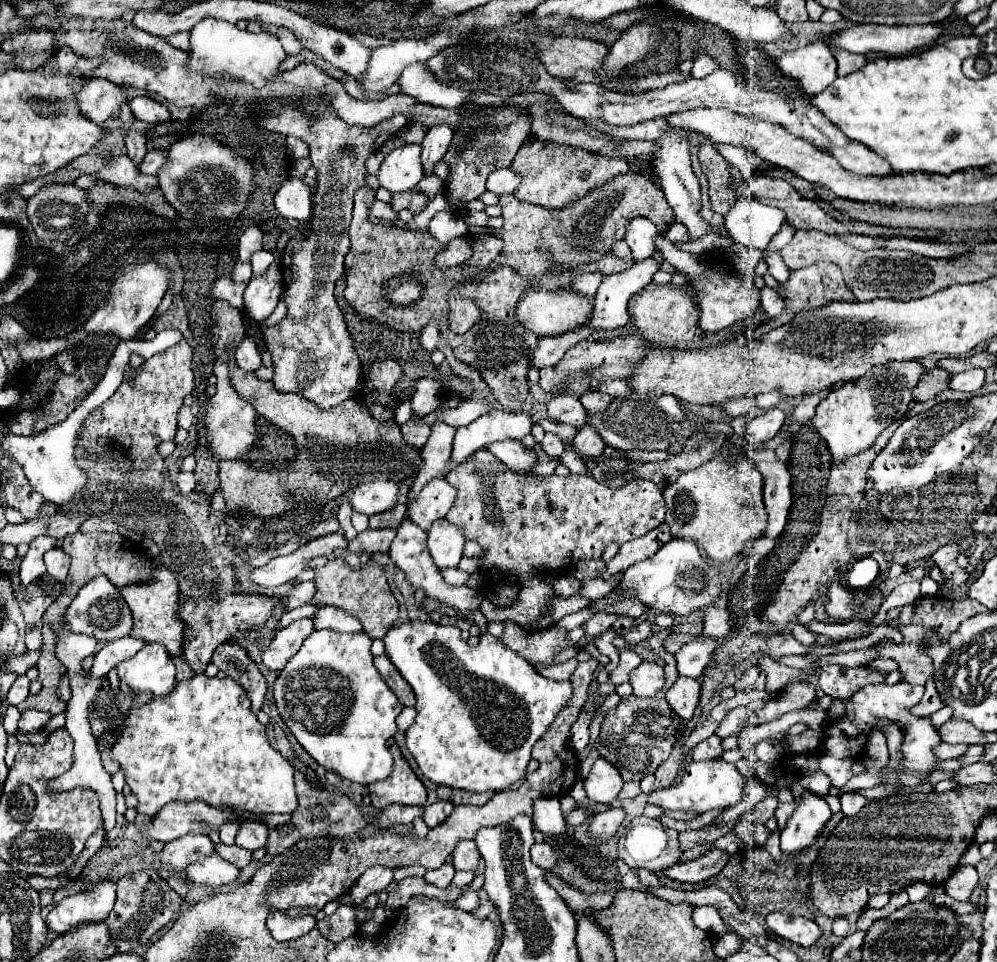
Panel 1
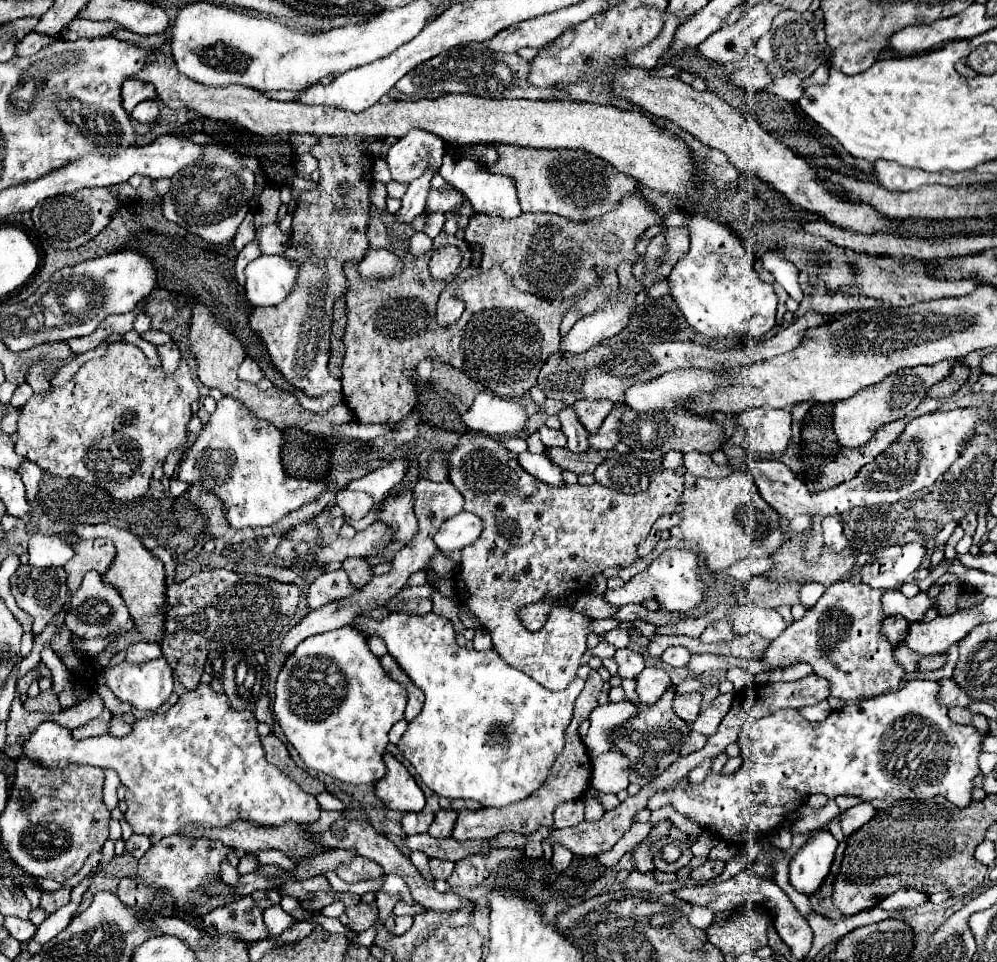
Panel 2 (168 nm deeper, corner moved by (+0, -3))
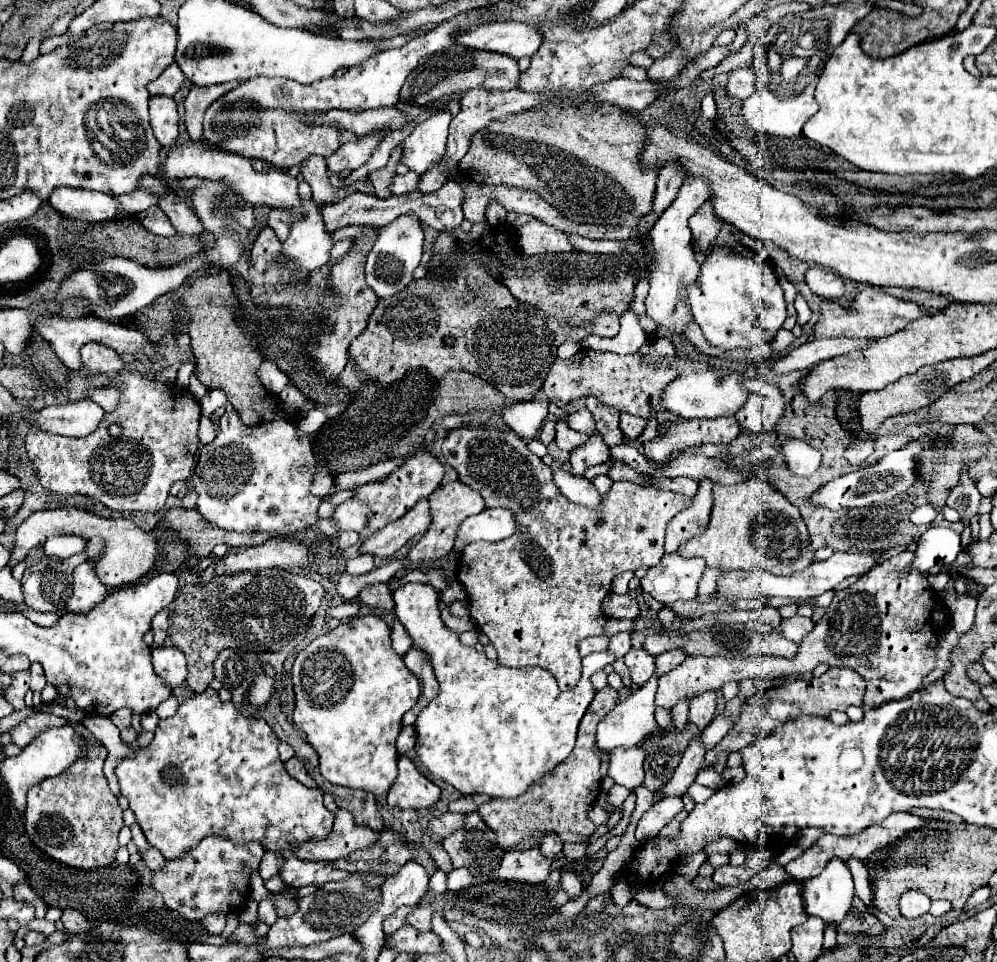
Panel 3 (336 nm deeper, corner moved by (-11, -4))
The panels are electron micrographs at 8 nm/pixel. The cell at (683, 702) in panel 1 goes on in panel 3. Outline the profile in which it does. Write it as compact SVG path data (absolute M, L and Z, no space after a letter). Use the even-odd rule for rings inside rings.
M706 691L704 695L692 697L690 699L688 721L694 723L702 731L710 725L712 717L714 717L714 709L716 709L716 693L714 691Z

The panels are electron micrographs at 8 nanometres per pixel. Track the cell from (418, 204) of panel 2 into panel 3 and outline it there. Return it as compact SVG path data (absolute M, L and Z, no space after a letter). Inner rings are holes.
M414 215L398 217L390 225L380 229L372 251L368 253L366 271L364 271L366 283L372 287L372 291L378 297L390 297L390 295L402 291L412 281L412 271L420 265L422 243L424 243L422 227L420 227L418 217L414 217Z

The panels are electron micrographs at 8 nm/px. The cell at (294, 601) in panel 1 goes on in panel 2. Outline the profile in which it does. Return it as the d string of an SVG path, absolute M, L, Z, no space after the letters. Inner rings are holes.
M335 570L335 572L325 572L321 574L307 592L307 608L319 608L331 600L339 600L339 598L347 598L353 596L355 592L359 592L357 588L351 586L347 574L343 570Z

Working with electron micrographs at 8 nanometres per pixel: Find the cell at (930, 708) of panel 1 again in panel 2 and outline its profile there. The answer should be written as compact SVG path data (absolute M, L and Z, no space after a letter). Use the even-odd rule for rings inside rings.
M943 678L943 680L939 680L939 704L947 706L947 708L969 706L971 700L951 678L949 680Z

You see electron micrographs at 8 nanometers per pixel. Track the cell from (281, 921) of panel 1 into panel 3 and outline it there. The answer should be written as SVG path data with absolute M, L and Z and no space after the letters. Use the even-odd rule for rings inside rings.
M216 913L216 915L210 915L210 917L202 917L200 923L204 925L204 929L208 933L218 935L224 929L224 925L226 925L226 915L224 913Z

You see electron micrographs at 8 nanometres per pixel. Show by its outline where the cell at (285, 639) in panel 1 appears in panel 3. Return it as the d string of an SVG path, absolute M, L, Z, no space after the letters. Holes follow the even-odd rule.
M456 481L456 483L448 483L448 485L440 485L432 495L430 495L430 509L432 509L432 525L430 529L426 531L426 535L410 549L408 553L408 565L406 567L418 567L420 561L426 561L426 559L440 559L444 555L450 553L450 549L454 547L454 539L456 539L456 531L458 531L458 525L470 517L470 515L476 515L476 513L482 513L486 509L484 505L484 499L480 493L476 493L474 489L470 489L468 485Z

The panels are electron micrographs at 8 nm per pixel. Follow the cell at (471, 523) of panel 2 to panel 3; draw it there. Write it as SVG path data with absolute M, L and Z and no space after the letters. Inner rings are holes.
M502 507L484 509L482 513L468 517L460 525L456 537L456 549L462 549L464 545L474 541L490 541L490 543L502 541L514 535L514 531L516 531L514 511Z

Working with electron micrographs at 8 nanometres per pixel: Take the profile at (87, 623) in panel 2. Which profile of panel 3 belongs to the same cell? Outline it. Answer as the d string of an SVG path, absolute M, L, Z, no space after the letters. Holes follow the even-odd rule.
M86 561L74 569L74 593L68 601L68 611L88 613L106 597L106 593L108 591L98 581L92 563Z

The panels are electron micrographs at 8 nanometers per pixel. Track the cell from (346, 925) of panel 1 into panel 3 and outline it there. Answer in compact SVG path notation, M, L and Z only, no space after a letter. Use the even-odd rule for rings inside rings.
M416 905L412 907L400 907L396 913L392 913L388 919L384 919L384 933L394 933L398 931L402 925L406 925L406 917L416 909Z

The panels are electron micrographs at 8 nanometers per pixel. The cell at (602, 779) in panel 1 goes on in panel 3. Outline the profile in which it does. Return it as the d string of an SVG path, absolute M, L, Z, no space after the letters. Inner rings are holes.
M638 745L630 749L614 749L610 755L608 775L614 779L614 783L636 789L644 783L644 757L646 749Z

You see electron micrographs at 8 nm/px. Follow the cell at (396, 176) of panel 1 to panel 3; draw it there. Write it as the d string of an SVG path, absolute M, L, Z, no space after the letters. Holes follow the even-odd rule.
M444 109L416 123L414 131L402 143L402 163L416 173L424 173L432 165L436 165L444 157L450 121L452 115Z

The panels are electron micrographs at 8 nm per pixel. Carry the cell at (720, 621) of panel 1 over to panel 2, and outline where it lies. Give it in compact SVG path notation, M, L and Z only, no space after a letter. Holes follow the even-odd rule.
M733 606L727 612L727 620L731 622L731 630L735 634L761 634L767 640L775 640L785 630L783 618L775 610L759 608L759 606Z

